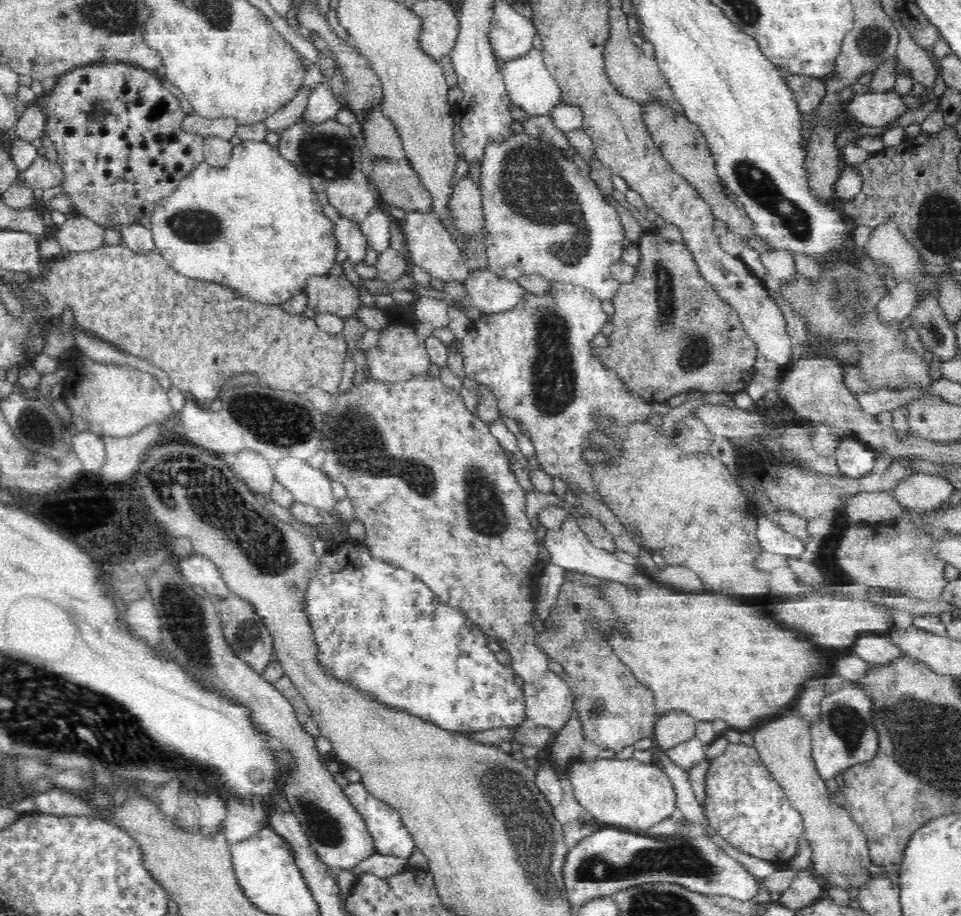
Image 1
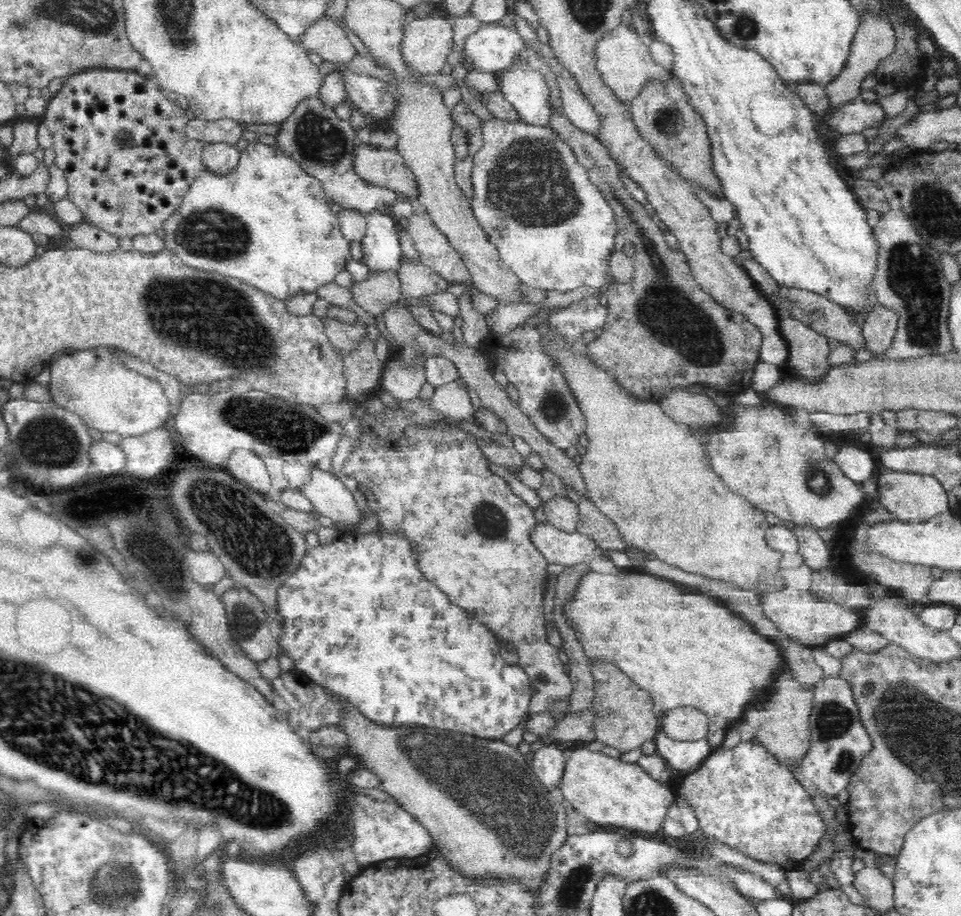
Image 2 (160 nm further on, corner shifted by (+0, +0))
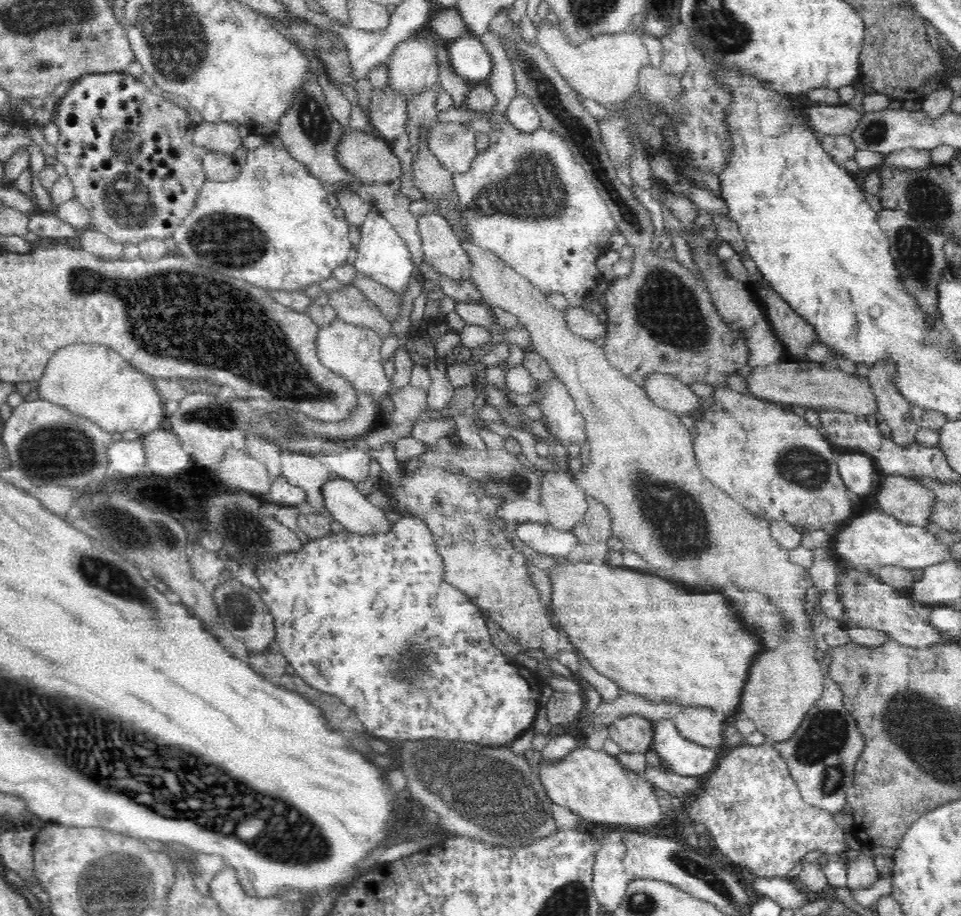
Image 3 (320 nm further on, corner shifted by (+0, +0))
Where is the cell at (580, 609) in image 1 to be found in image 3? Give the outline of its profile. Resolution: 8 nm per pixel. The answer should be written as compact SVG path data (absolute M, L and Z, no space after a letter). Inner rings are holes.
M632 715L619 719L609 726L609 736L624 752L647 753L652 750L652 722Z

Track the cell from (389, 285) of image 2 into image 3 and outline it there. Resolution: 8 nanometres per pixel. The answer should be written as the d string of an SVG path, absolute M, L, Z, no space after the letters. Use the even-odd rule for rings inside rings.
M354 284L334 288L327 297L327 304L336 311L336 318L341 321L372 329L382 340L392 334L390 321Z

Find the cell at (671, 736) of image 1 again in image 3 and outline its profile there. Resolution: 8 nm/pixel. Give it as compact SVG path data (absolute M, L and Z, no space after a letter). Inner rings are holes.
M686 707L672 720L684 738L722 755L726 721L718 718L716 711L708 707Z

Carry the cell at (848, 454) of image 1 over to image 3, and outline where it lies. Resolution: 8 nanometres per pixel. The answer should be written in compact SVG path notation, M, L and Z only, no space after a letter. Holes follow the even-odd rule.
M844 454L837 459L837 466L840 477L846 485L846 488L859 497L867 496L873 493L875 465L870 457L860 454Z

